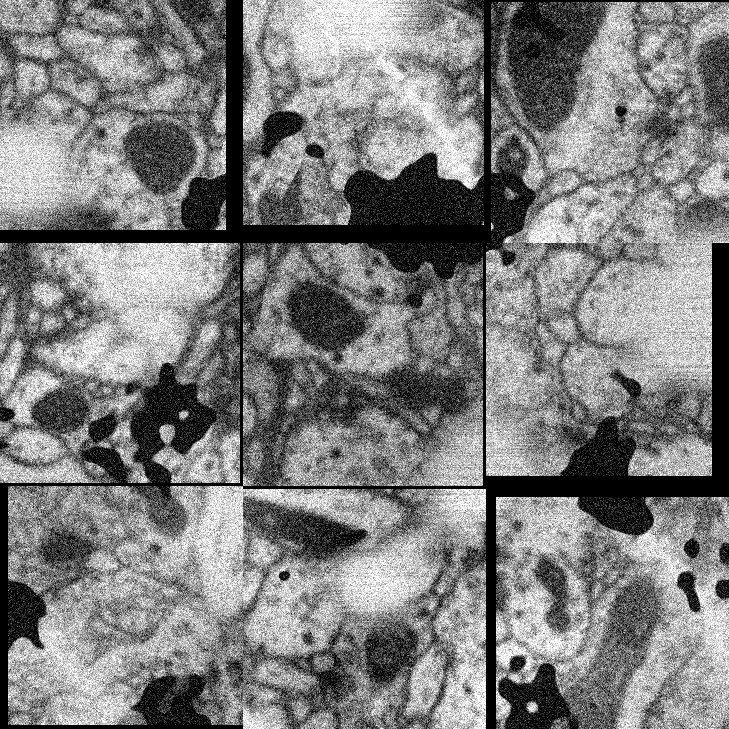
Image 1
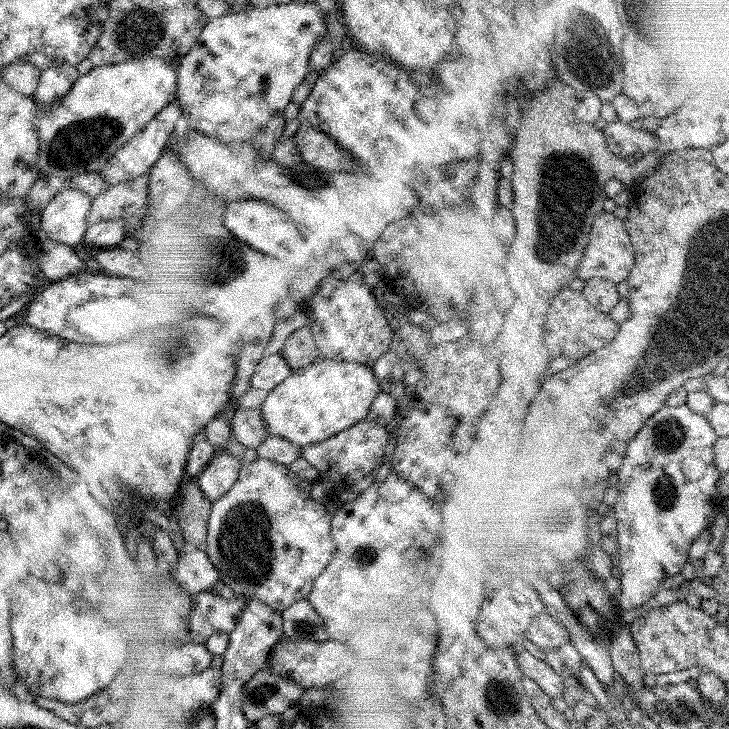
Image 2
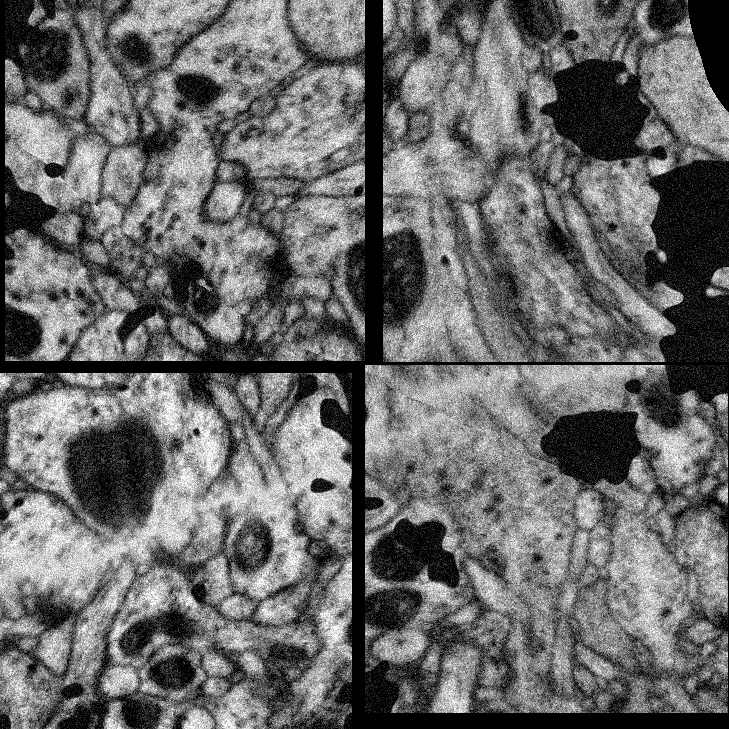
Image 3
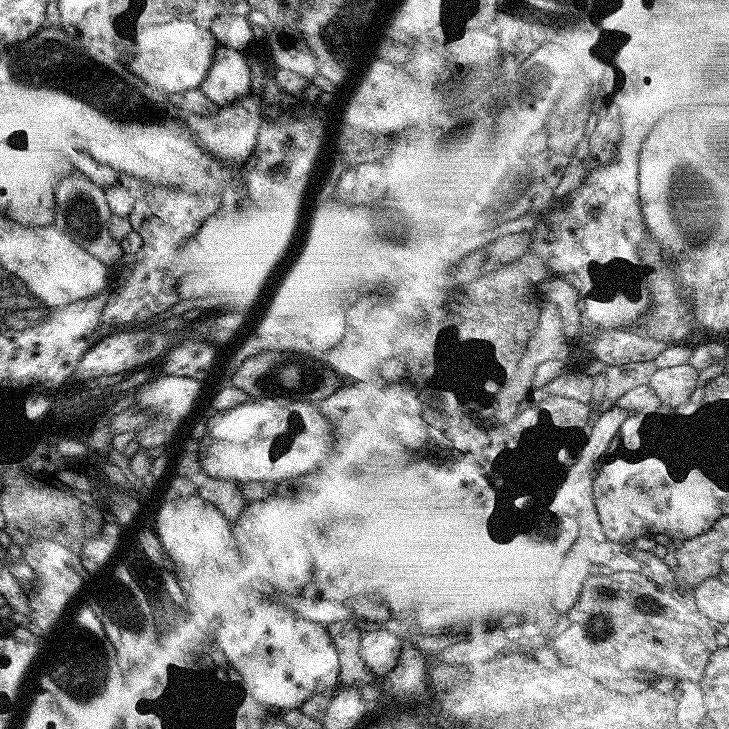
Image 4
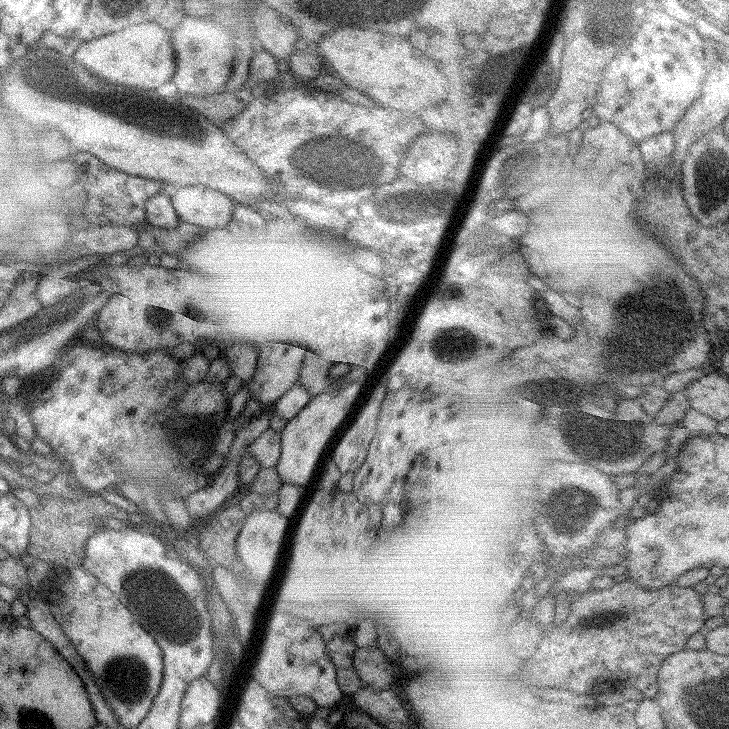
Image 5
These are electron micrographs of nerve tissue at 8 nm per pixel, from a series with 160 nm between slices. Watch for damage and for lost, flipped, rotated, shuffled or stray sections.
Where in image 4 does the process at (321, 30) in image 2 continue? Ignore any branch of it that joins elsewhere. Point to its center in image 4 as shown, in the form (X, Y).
(229, 76)

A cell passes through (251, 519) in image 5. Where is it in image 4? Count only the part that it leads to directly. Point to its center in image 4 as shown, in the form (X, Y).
(279, 662)

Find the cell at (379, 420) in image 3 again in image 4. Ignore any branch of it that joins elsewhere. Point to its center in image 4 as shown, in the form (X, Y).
(262, 438)

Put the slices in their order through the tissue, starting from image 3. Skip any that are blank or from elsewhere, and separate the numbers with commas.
3, 2, 1, 5, 4

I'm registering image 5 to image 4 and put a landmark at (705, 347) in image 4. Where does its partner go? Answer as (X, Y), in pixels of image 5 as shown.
(714, 367)

